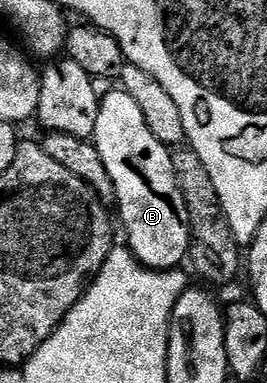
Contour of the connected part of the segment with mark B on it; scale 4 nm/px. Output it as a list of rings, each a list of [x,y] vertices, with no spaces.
[[[115,88],[100,99],[98,124],[94,141],[98,152],[102,156],[102,164],[106,164],[106,172],[110,172],[110,180],[116,189],[115,205],[120,206],[120,222],[128,233],[126,245],[137,260],[152,270],[175,270],[188,258],[190,248],[191,228],[188,223],[186,204],[183,202],[182,192],[175,182],[174,165],[171,163],[173,151],[161,144],[146,128],[146,119],[138,104],[130,100],[130,96],[123,88]]]

